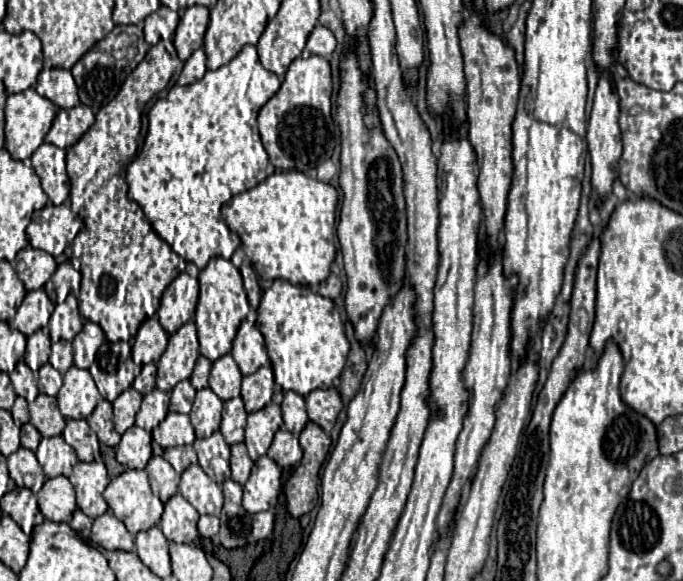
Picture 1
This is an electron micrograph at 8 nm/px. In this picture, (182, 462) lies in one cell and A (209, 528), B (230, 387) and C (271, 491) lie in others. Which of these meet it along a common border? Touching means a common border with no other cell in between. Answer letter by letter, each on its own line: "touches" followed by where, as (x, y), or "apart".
A: apart
B: apart
C: apart

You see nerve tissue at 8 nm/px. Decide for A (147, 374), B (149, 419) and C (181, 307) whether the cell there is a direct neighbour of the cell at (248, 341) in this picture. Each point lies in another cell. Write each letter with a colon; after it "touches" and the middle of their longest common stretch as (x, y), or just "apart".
A: apart
B: apart
C: apart

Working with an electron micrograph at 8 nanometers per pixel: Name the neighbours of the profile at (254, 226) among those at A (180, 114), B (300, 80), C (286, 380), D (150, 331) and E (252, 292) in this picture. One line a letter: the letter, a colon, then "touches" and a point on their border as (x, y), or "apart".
A: touches (230, 199)
B: touches (294, 169)
C: touches (294, 283)
D: apart
E: touches (252, 268)

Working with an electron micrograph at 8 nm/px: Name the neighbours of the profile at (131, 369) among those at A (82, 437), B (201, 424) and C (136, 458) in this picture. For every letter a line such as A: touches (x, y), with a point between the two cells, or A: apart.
A: apart
B: apart
C: apart

